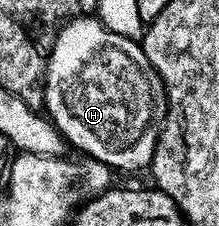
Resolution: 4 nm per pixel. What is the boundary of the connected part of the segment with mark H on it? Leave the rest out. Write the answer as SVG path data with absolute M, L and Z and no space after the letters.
M91 16L69 20L60 27L55 38L41 87L46 115L70 147L72 144L80 148L84 157L100 160L112 170L124 168L131 172L134 168L146 169L150 165L155 153L157 130L163 127L163 120L167 117L167 89L162 78L152 69L139 40L113 34L113 30Z

